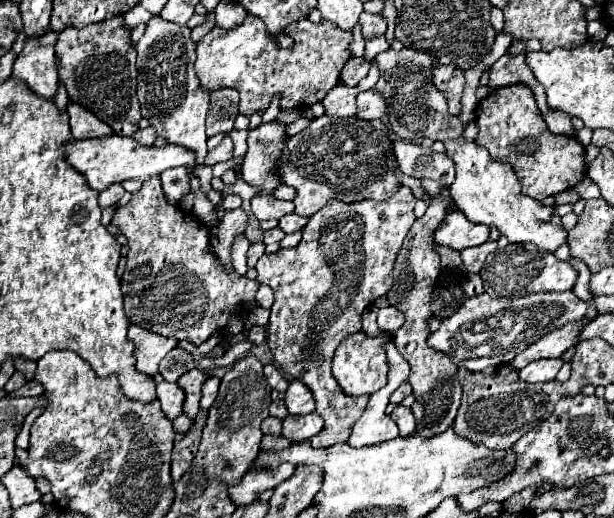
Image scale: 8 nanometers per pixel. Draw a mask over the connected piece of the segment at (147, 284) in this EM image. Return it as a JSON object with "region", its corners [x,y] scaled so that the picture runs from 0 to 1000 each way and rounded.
{"region":[[[246,340],[233,359],[217,375],[217,382],[187,405],[184,436],[197,444],[207,459],[207,517],[197,537],[197,556],[204,568],[204,602],[213,625],[223,625],[243,641],[308,656],[314,664],[331,664],[350,641],[363,641],[379,606],[396,606],[406,583],[415,579],[422,548],[402,533],[389,533],[383,521],[370,521],[360,502],[344,486],[340,440],[318,421],[318,413],[301,413],[288,394],[275,390],[259,340]]]}

